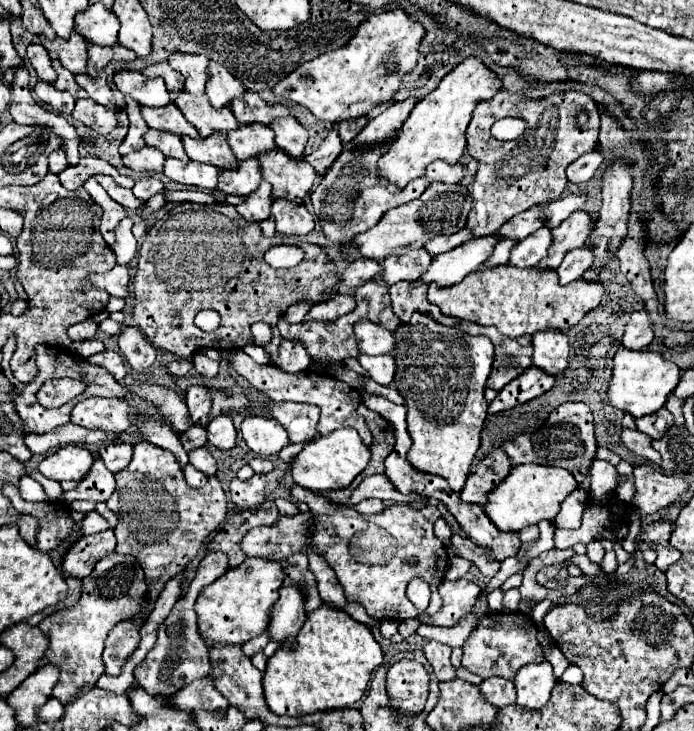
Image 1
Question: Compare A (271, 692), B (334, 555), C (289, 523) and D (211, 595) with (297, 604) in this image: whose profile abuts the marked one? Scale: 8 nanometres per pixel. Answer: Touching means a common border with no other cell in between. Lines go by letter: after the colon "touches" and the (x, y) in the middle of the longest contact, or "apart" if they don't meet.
A: touches (298, 632)
B: apart
C: touches (304, 593)
D: touches (273, 605)

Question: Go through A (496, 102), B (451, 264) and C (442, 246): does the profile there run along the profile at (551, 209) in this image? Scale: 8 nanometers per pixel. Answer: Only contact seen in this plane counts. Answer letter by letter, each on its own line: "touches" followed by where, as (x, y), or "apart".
A: touches (551, 201)
B: apart
C: apart

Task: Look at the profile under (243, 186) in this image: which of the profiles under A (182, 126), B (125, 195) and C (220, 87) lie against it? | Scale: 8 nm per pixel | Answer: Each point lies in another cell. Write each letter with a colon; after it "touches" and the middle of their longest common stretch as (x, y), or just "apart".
A: apart
B: apart
C: apart

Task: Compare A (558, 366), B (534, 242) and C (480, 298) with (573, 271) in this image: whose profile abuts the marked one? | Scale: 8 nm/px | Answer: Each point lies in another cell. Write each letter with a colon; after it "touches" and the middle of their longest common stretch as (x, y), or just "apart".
A: apart
B: apart
C: touches (568, 282)

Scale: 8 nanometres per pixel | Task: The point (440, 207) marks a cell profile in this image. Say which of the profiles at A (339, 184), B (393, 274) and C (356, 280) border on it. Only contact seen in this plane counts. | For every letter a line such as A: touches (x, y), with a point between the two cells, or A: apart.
A: touches (405, 203)
B: touches (400, 254)
C: touches (370, 258)

